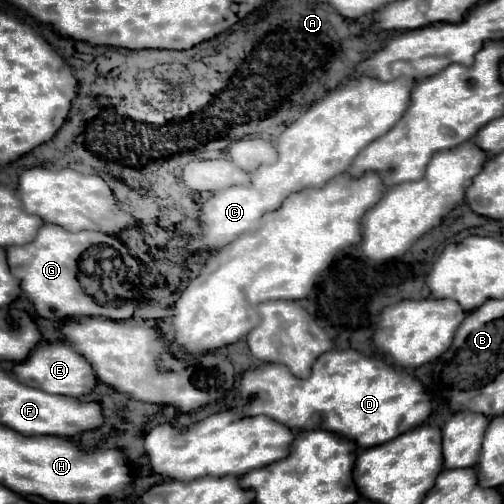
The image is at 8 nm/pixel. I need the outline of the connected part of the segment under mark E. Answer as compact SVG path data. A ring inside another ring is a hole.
M64 341L36 345L32 349L30 357L26 361L22 361L22 363L16 363L12 371L14 371L16 379L22 381L24 385L30 385L34 389L42 389L42 391L54 393L54 395L82 397L82 395L88 395L96 385L96 377L92 375L92 367L88 365L88 361L82 355L78 355Z

